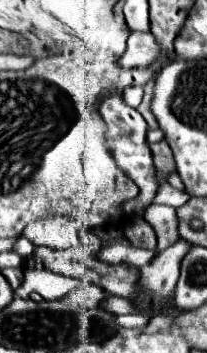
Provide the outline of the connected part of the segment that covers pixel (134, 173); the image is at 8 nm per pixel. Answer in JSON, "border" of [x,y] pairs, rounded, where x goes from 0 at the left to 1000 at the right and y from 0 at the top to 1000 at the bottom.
{"border":[[[536,258],[498,286],[478,286],[469,297],[469,331],[488,331],[488,348],[517,354],[517,422],[556,456],[556,467],[671,530],[671,552],[647,564],[594,575],[594,595],[614,606],[681,606],[705,586],[729,581],[749,541],[758,541],[758,507],[749,507],[749,473],[739,473],[739,450],[729,450],[729,428],[720,411],[700,399],[700,377],[710,377],[710,348],[700,337],[671,326],[662,309],[623,303],[594,286],[594,263],[585,258]]]}

